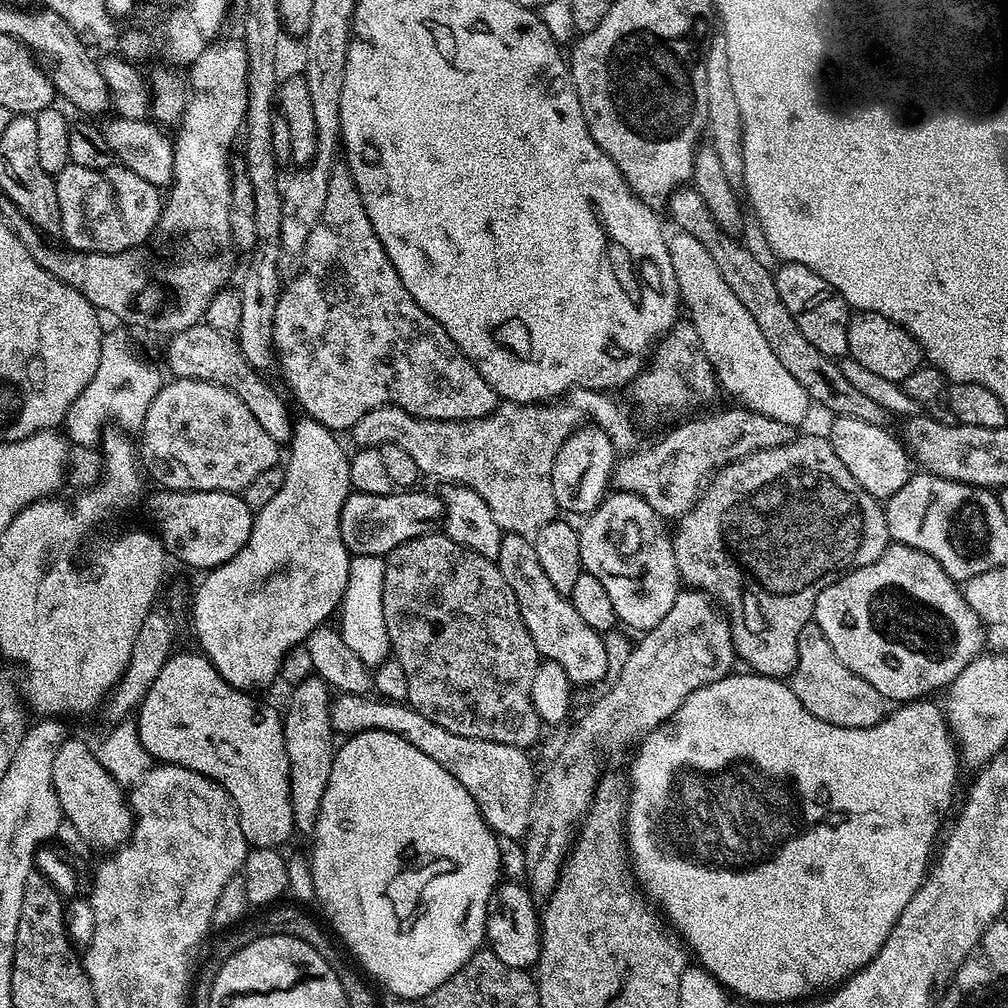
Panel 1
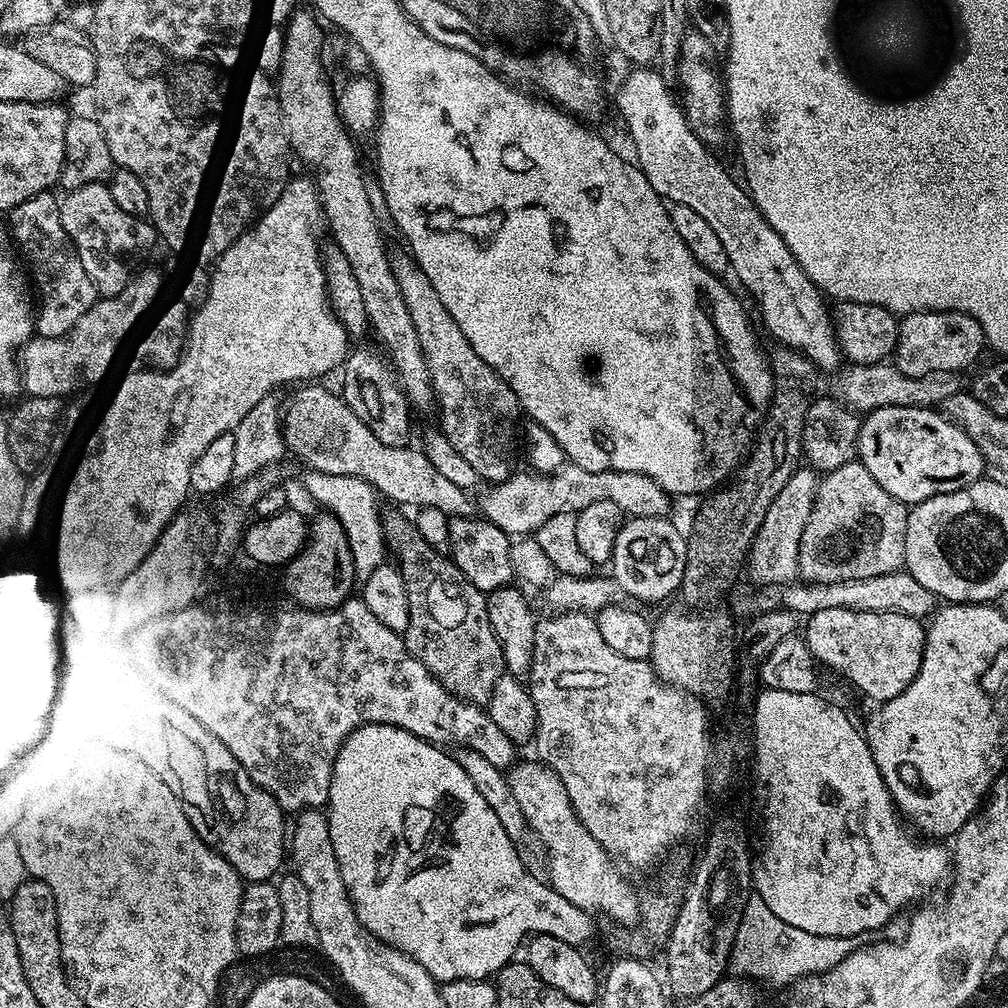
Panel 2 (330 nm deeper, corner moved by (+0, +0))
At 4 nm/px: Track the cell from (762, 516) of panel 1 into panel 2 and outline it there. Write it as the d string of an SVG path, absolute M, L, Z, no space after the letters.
M853 462L819 481L816 505L800 543L801 581L809 584L854 582L878 578L904 568L909 505L886 494L866 466Z

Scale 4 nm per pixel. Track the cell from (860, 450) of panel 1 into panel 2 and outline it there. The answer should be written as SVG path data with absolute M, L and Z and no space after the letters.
M882 406L860 421L859 463L874 474L874 482L906 505L914 505L938 494L968 488L985 475L984 455L943 411L914 406Z

